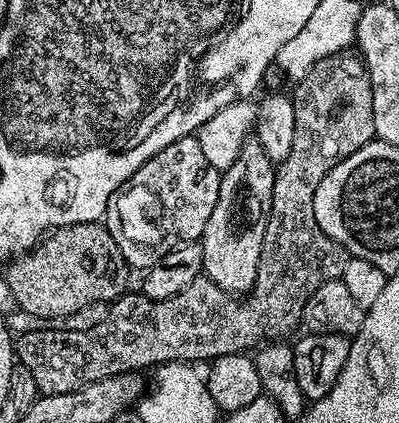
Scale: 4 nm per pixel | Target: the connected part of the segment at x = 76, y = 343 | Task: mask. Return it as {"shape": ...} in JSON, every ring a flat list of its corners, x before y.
{"shape":[[341,51,319,59,297,82,298,90,292,93,296,117,292,151,288,151,288,159,284,159,276,169,270,216,266,219,264,231,264,247,260,251,256,283,250,288,248,296,245,299,232,299,231,294,203,275,188,283,188,287,184,287,180,295,172,295,172,299,133,301,130,295,119,297,110,305,106,318,85,335,80,331,67,329,23,333,16,341,16,357,21,368,27,369,32,379,36,379,39,394,74,393,88,383,96,383,100,379,108,379,121,373,143,371,149,365,169,365,172,361,209,363,215,357,246,353,259,343,286,339,294,328,299,328,304,303,312,295,312,291,316,291,320,283,339,280,348,260,346,250,332,238,326,237,316,223,312,211,315,184,324,179,324,175,333,165,340,163,369,141,375,140,370,78,366,75,361,56,349,57,348,54,350,53]]}

